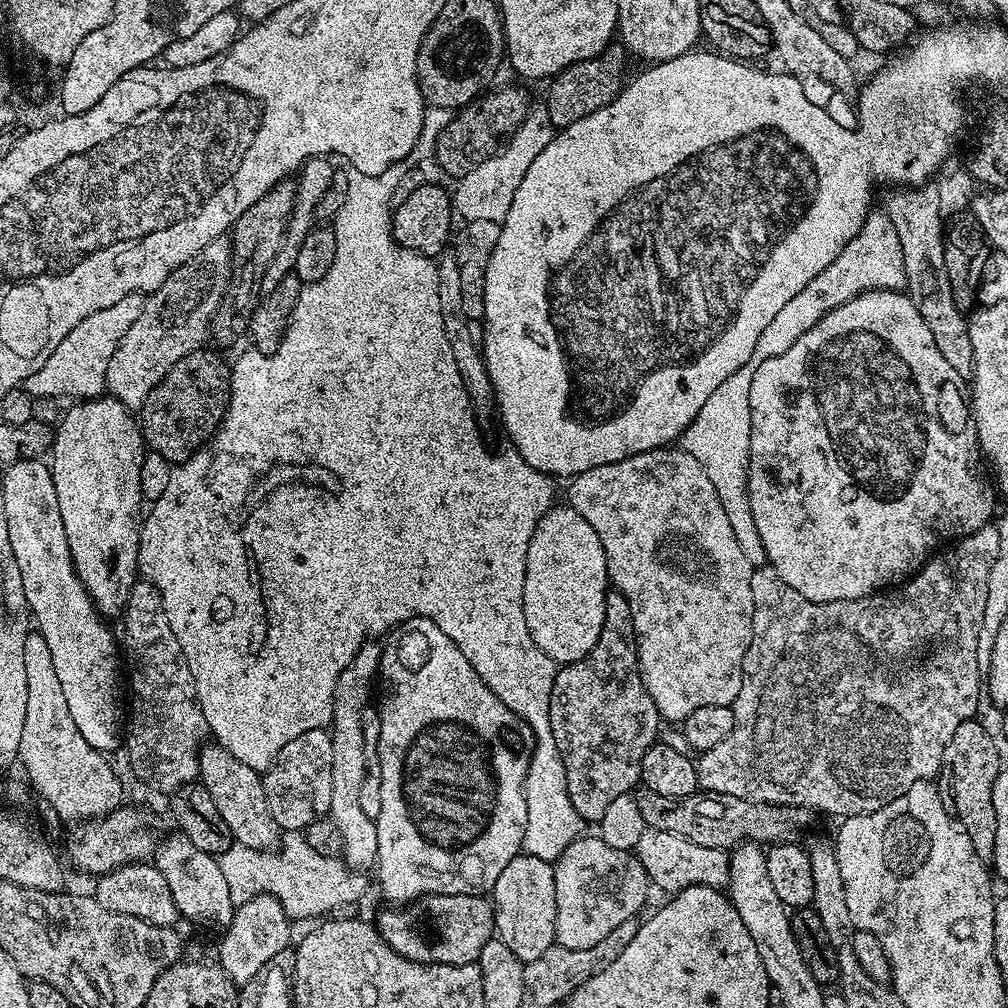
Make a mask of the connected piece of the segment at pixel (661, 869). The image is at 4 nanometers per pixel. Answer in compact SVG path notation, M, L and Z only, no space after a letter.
M645 827L636 843L634 855L642 862L649 881L672 896L692 885L706 885L718 890L728 882L728 854L725 849L690 843L680 835Z

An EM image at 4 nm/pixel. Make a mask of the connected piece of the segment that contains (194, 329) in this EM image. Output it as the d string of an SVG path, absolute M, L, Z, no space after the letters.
M227 235L219 236L197 256L190 258L190 262L175 268L166 278L166 282L162 282L162 286L141 303L138 319L134 321L134 326L130 326L130 330L126 330L126 338L122 338L118 350L114 350L114 358L110 358L108 363L106 388L113 398L122 402L129 410L138 410L146 402L150 390L154 390L154 386L162 382L162 378L171 370L174 362L205 347L204 339L209 339L212 319L222 298L228 293L233 271L231 239Z

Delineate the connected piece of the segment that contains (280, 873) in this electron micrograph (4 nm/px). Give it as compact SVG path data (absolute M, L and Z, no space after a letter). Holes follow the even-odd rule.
M285 831L278 850L263 852L233 842L218 859L230 888L240 888L240 892L256 888L257 896L263 896L260 888L265 888L270 896L276 895L276 888L284 888L284 892L280 892L277 898L282 902L286 914L289 916L290 913L296 912L292 920L304 922L308 920L304 912L312 912L320 896L328 896L328 904L324 904L324 908L332 914L347 904L358 903L368 892L368 880L364 877L367 875L363 871L349 868L340 856L332 856L332 864L328 864L328 868L324 868L324 860L320 860L320 884L316 884L317 852L318 850L311 848L303 831ZM324 888L328 888L328 892L324 892Z

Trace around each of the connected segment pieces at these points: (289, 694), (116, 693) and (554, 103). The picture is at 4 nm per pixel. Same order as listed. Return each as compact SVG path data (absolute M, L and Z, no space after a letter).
M404 162L392 164L386 170L382 170L382 174L352 174L348 177L348 200L342 202L342 210L338 210L334 221L336 229L336 253L334 254L334 266L330 266L330 270L326 270L326 274L318 282L313 284L303 285L300 289L300 297L298 298L298 306L296 307L296 315L288 321L288 328L284 332L282 342L278 346L278 350L274 354L267 356L255 350L244 352L237 358L236 364L231 365L232 369L232 389L230 390L230 402L228 409L224 415L224 421L219 424L216 429L216 435L212 437L210 446L205 446L197 450L192 457L185 460L183 464L175 465L170 474L170 482L157 500L151 501L149 510L142 520L140 529L140 553L138 554L138 568L147 579L151 580L152 585L157 588L162 598L162 606L166 610L166 618L170 618L170 630L174 630L174 634L178 638L178 646L182 646L182 654L186 654L188 665L190 666L190 674L194 674L194 682L196 683L196 697L200 703L202 714L208 723L208 731L214 737L215 743L221 748L230 750L230 754L234 754L234 758L238 758L238 762L246 762L246 766L250 766L255 772L264 774L268 769L276 764L278 757L292 745L294 740L308 730L315 728L327 729L332 722L332 705L336 698L336 687L338 686L338 678L342 674L342 670L346 670L346 666L350 666L350 662L354 658L354 654L358 654L358 650L363 644L369 643L373 638L383 637L392 629L404 624L407 620L412 620L415 616L421 616L427 620L433 620L441 630L446 633L458 646L458 650L462 650L462 654L466 654L466 658L470 662L470 666L474 666L474 670L480 675L482 680L486 682L496 697L503 704L516 713L525 724L529 724L532 728L534 737L534 747L530 753L528 761L528 773L524 779L524 793L526 794L526 814L528 815L528 829L524 835L523 851L530 856L537 856L549 862L559 860L560 856L566 850L566 846L570 846L570 842L574 842L581 835L582 821L580 811L572 804L572 799L568 793L568 783L566 782L566 766L562 762L562 758L558 754L558 746L554 742L554 734L550 730L550 700L548 699L548 689L554 686L554 678L558 671L558 665L549 658L542 650L538 650L538 646L530 638L530 630L528 628L520 628L520 620L518 620L518 608L524 608L524 583L520 580L520 548L530 550L530 538L534 534L534 530L538 526L538 522L548 513L549 508L553 507L552 500L552 484L553 477L542 470L534 470L534 466L530 466L530 462L526 462L526 458L522 458L522 454L518 454L516 449L511 446L505 446L501 452L488 452L488 448L484 445L485 438L482 431L475 424L474 414L472 413L472 402L467 396L466 387L463 386L462 377L458 374L457 363L454 362L453 351L450 350L449 340L446 339L445 327L442 324L441 307L438 302L438 270L437 261L431 256L424 256L420 252L415 252L409 248L404 248L401 244L392 237L392 213L393 209L388 205L388 197L394 190L394 186L401 180L402 174L405 174L409 165Z
M37 458L9 464L3 471L6 527L10 530L10 546L14 549L14 562L18 562L18 574L22 574L22 590L26 590L31 619L46 642L49 658L54 661L54 670L58 673L58 682L62 682L62 694L66 694L66 706L70 710L70 718L74 718L74 726L78 726L78 734L82 734L94 750L112 754L119 744L121 747L122 733L126 728L126 688L120 685L121 645L117 637L116 640L112 637L109 621L96 609L76 573L70 542L66 542L66 526L62 526L62 510L58 510L58 494L54 490L51 467Z
M613 42L603 48L594 58L586 58L553 76L548 88L546 105L550 119L556 130L578 122L578 118L586 118L586 114L594 114L594 110L602 110L620 93L626 83L624 76L624 56L626 49L623 44Z

